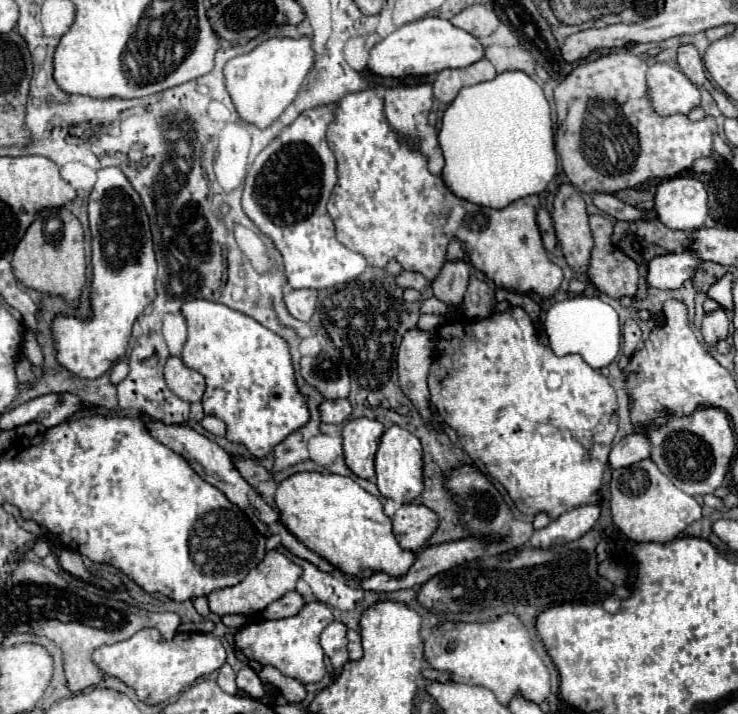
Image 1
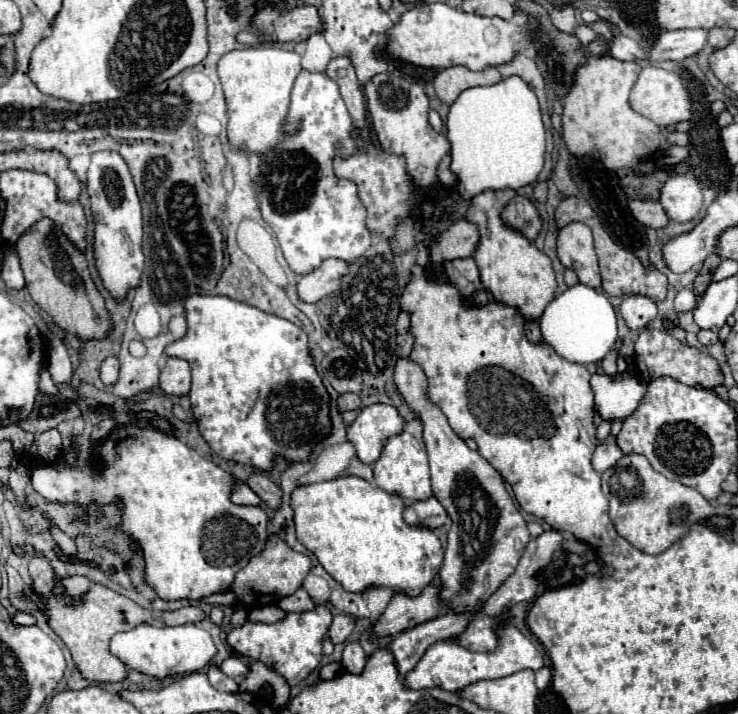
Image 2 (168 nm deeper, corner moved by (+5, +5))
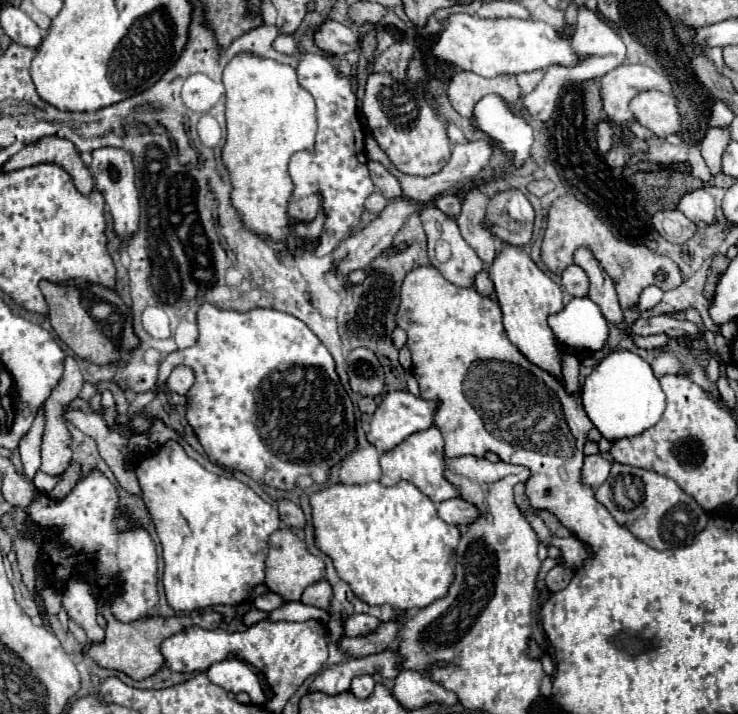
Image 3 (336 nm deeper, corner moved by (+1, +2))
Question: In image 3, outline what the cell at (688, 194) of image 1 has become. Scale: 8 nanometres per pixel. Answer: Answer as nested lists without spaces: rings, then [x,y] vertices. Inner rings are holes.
[[[704,188],[686,192],[684,196],[680,196],[676,208],[678,208],[688,220],[692,220],[698,228],[708,226],[708,224],[714,220],[714,212],[716,212],[714,198],[712,198]]]

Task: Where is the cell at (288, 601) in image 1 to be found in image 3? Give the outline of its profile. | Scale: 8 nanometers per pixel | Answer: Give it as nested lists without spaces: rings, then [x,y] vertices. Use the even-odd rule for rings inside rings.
[[[320,580],[320,582],[316,582],[316,584],[312,584],[312,586],[308,586],[304,590],[300,602],[306,604],[306,606],[314,606],[314,608],[326,610],[330,600],[332,600],[332,588],[330,588],[330,584],[326,580]]]

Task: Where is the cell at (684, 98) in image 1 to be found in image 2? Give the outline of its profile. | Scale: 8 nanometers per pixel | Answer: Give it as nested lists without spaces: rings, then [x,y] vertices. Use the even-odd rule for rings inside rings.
[[[658,67],[642,69],[640,79],[636,81],[636,85],[630,93],[630,107],[660,127],[672,127],[672,125],[676,125],[680,121],[688,121],[692,117],[692,99],[690,99],[690,93],[688,93],[684,81],[676,73],[664,71]]]

